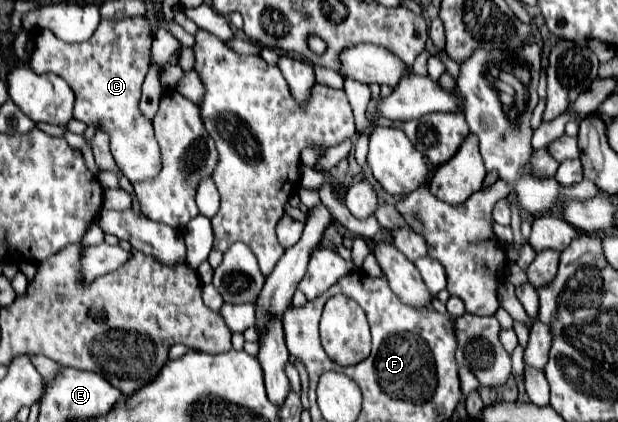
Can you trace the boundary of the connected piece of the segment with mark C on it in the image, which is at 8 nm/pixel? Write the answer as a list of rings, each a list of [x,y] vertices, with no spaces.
[[[141,16],[117,22],[101,20],[93,36],[81,44],[67,44],[53,32],[39,30],[35,36],[35,52],[29,62],[37,74],[53,72],[73,88],[73,118],[87,126],[97,124],[109,134],[111,154],[119,170],[133,184],[155,178],[161,170],[161,154],[153,136],[151,120],[147,120],[137,106],[141,98],[141,84],[149,70],[151,42],[151,24]]]

